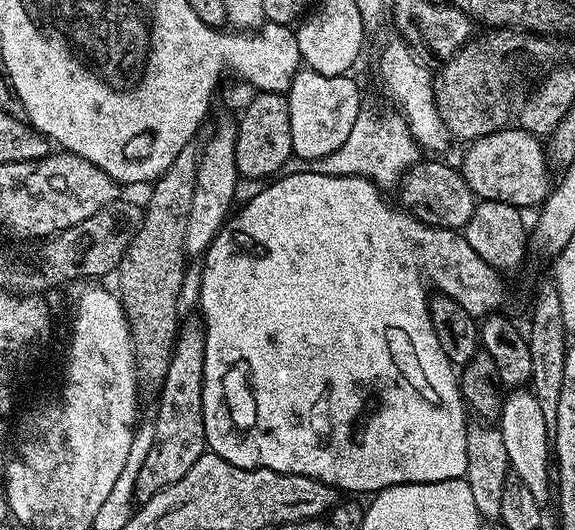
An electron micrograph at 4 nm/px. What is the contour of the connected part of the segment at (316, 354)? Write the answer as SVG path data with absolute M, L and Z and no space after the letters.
M313 169L283 175L261 186L258 194L245 202L240 207L241 211L237 210L225 222L214 237L211 248L202 256L202 326L206 341L204 441L207 450L211 454L228 459L230 465L238 465L242 469L261 467L278 473L309 475L336 488L340 493L375 493L399 483L433 483L465 478L469 424L460 418L466 415L466 408L463 399L460 398L457 372L443 353L431 324L431 315L428 312L429 292L424 292L424 287L420 284L428 275L429 281L436 283L437 292L450 293L460 303L478 303L474 279L468 275L452 239L448 239L448 228L425 227L408 211L395 211L380 196L381 188L373 183L373 180L360 175L328 176Z

